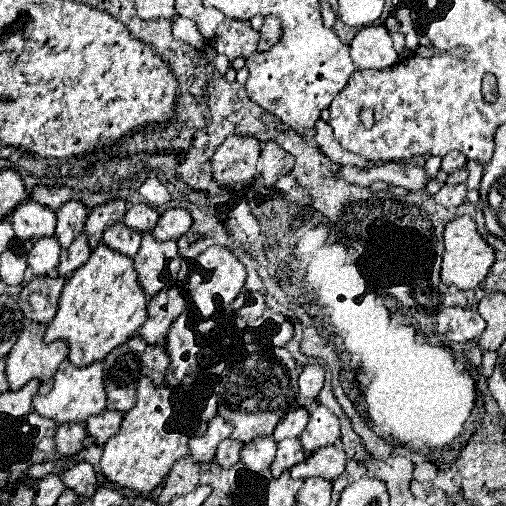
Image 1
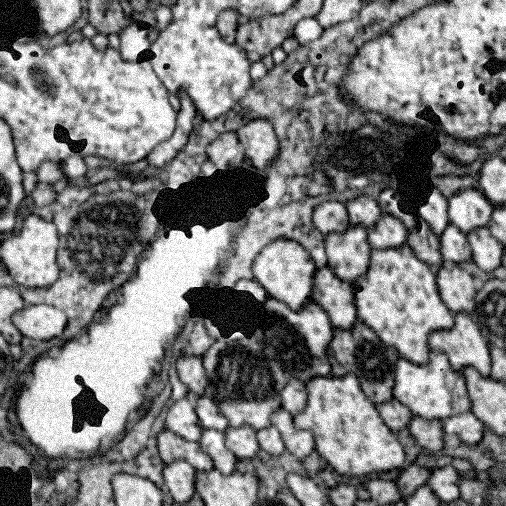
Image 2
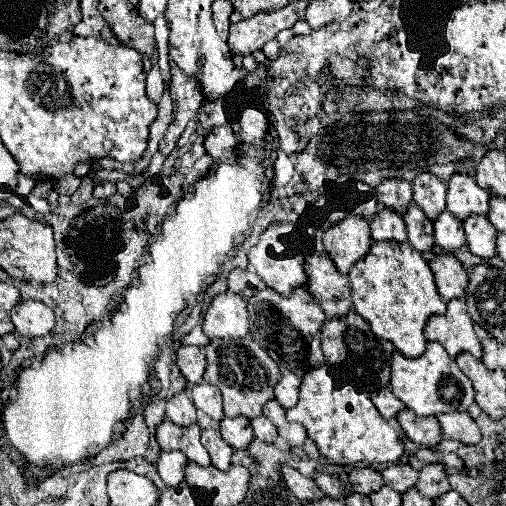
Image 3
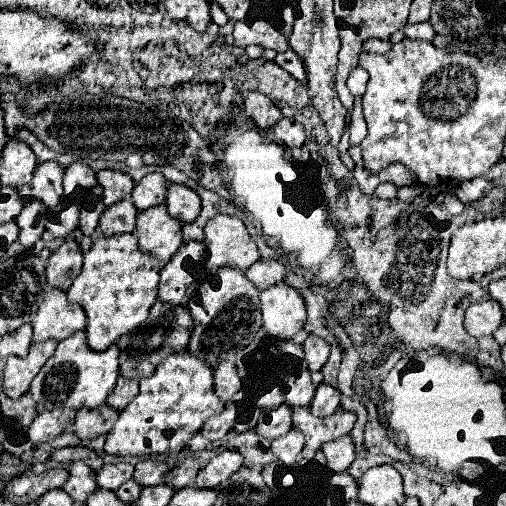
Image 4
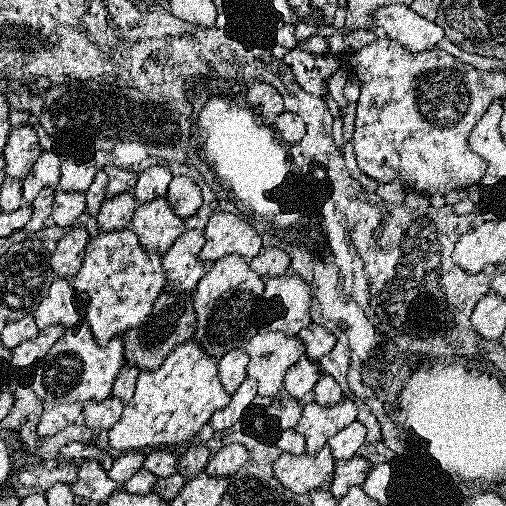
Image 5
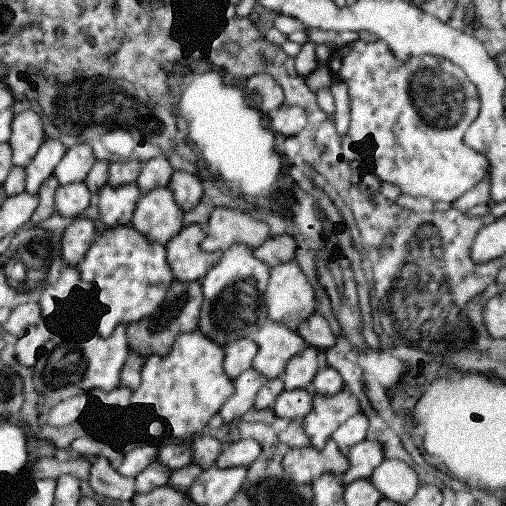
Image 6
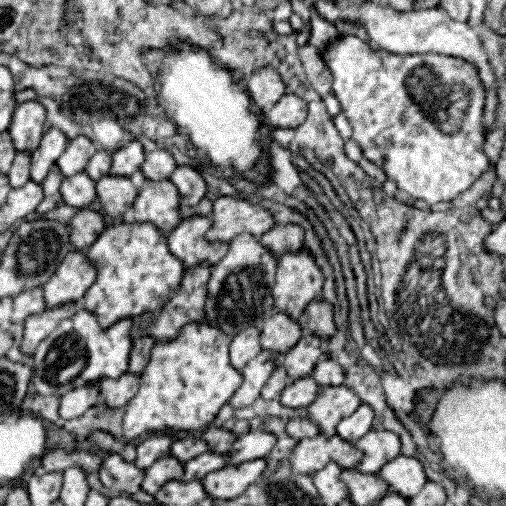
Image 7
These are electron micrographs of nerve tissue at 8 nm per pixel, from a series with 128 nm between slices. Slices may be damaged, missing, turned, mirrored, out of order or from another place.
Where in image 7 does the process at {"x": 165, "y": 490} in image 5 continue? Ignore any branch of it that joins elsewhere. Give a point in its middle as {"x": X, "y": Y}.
{"x": 208, "y": 463}

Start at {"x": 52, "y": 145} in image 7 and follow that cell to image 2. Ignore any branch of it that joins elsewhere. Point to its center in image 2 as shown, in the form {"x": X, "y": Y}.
{"x": 468, "y": 209}

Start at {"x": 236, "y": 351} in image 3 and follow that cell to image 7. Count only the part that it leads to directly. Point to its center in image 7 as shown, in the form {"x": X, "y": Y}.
{"x": 281, "y": 333}

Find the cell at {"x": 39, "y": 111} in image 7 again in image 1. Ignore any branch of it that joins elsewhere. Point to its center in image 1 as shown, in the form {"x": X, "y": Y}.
{"x": 9, "y": 190}

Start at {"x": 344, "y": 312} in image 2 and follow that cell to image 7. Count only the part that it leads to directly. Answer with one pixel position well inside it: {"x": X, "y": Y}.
{"x": 188, "y": 242}

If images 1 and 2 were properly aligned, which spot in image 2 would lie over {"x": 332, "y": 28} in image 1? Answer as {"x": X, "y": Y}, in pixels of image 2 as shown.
{"x": 173, "y": 28}

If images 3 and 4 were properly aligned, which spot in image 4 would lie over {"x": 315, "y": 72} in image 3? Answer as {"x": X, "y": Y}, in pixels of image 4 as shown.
{"x": 190, "y": 72}

